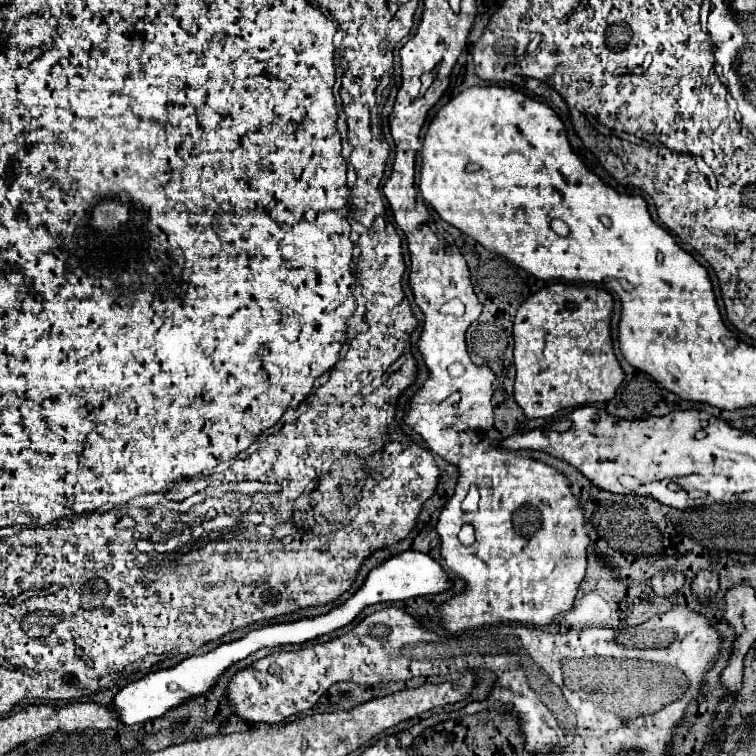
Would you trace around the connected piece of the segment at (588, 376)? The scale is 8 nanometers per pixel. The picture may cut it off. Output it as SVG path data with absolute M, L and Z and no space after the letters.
M555 283L529 295L517 309L513 325L513 357L515 357L515 401L525 411L529 419L551 417L569 407L581 407L589 403L609 401L623 381L623 369L613 353L613 343L609 335L613 297L605 289L597 287L575 287Z

